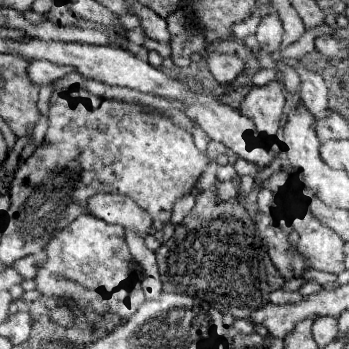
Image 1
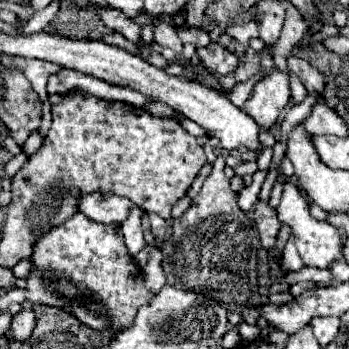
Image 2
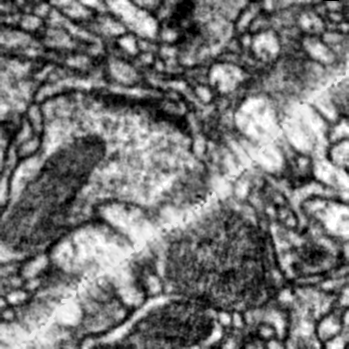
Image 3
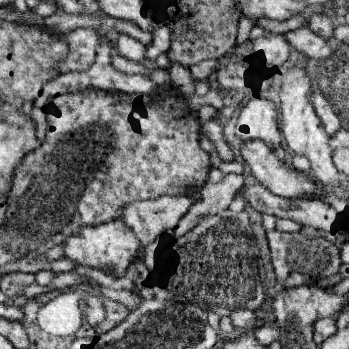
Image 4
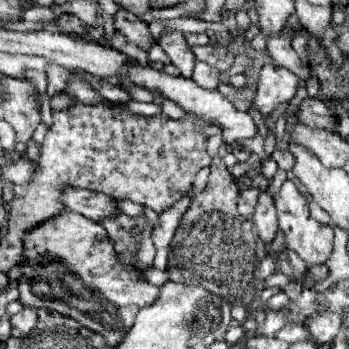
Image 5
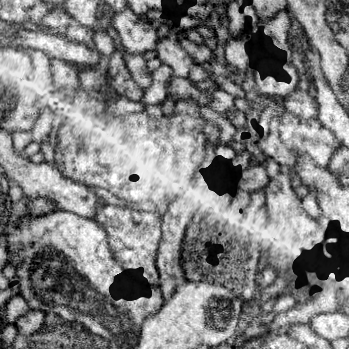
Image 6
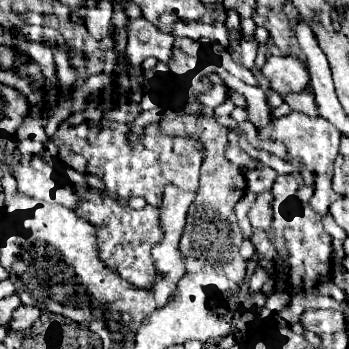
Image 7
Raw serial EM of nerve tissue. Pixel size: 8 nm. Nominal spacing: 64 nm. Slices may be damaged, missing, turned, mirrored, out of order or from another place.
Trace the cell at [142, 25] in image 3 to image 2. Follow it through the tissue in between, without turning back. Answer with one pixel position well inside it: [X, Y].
[165, 36]

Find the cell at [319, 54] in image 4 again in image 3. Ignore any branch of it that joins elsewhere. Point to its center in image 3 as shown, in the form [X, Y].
[314, 49]

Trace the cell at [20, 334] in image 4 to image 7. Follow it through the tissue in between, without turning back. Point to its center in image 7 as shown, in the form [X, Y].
[24, 317]

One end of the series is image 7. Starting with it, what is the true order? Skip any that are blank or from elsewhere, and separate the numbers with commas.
7, 6, 5, 2, 1, 3, 4

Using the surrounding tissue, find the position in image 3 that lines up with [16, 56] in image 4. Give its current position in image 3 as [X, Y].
[12, 59]

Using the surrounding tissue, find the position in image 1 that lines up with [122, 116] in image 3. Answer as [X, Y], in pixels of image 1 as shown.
[126, 113]

